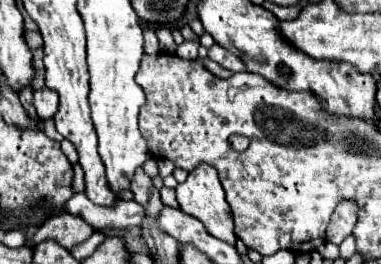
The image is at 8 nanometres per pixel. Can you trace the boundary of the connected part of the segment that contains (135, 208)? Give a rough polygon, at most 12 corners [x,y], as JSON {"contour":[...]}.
{"contour":[[84,193],[66,201],[66,211],[96,229],[126,229],[148,219],[146,207],[118,199],[112,207]]}

